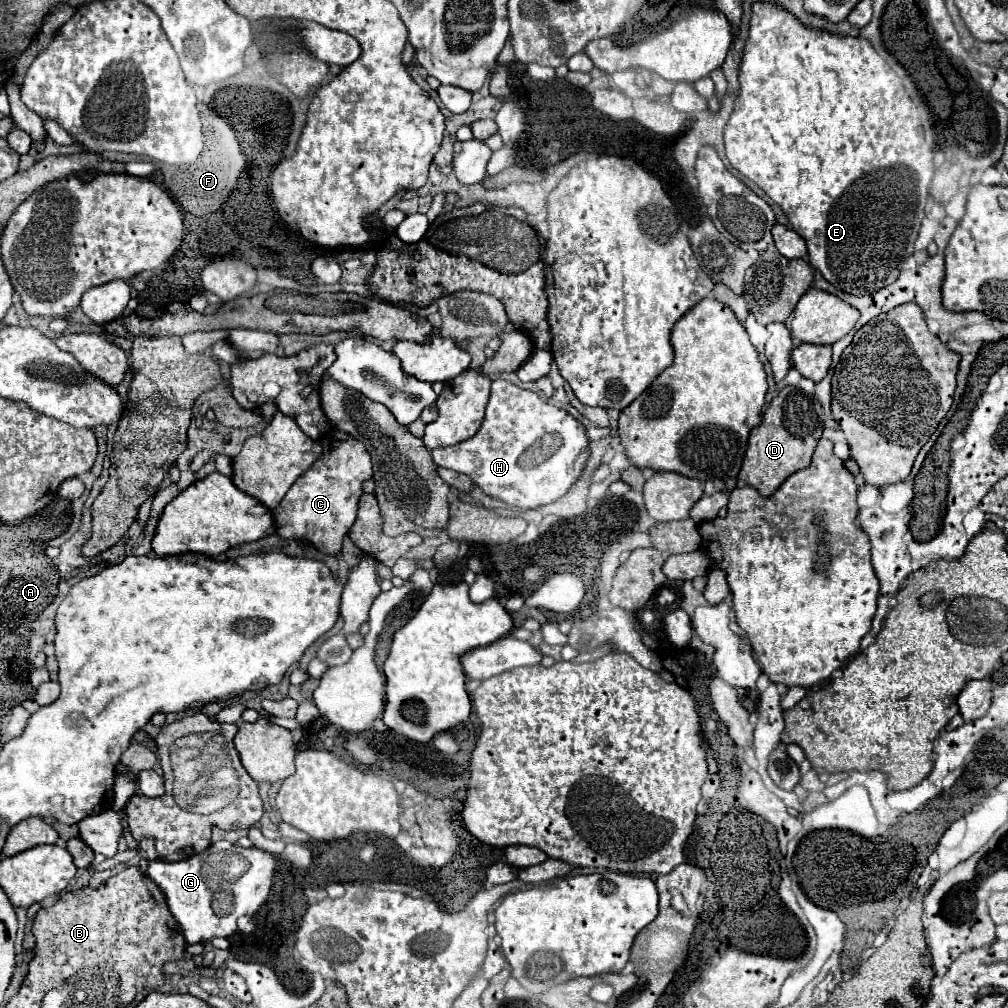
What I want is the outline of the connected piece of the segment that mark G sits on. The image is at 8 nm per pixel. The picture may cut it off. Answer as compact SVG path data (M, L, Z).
M216 842L202 854L182 862L154 860L146 876L158 884L168 902L168 910L182 928L188 944L228 938L236 932L236 920L244 914L256 914L270 894L270 884L278 860L258 848L238 848L236 844Z

